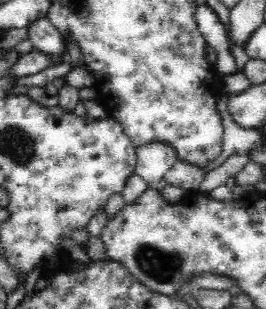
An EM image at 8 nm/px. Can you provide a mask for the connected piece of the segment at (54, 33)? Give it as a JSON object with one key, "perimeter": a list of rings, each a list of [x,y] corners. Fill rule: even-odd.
{"perimeter":[[[46,16],[38,18],[35,22],[29,22],[25,28],[27,39],[31,40],[36,52],[46,54],[49,58],[55,58],[57,54],[63,56],[65,50],[63,37]]]}

